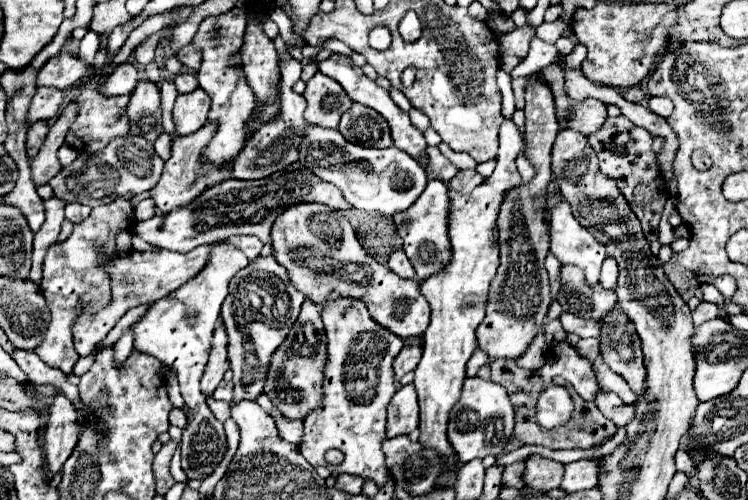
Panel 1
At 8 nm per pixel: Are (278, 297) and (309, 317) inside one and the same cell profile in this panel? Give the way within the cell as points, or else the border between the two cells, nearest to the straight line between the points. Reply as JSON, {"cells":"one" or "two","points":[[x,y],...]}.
{"cells":"two","points":[[266,384],[268,370],[271,368],[272,356],[275,356],[276,350],[284,343],[286,336],[291,332],[292,326],[300,315],[305,297]]}

